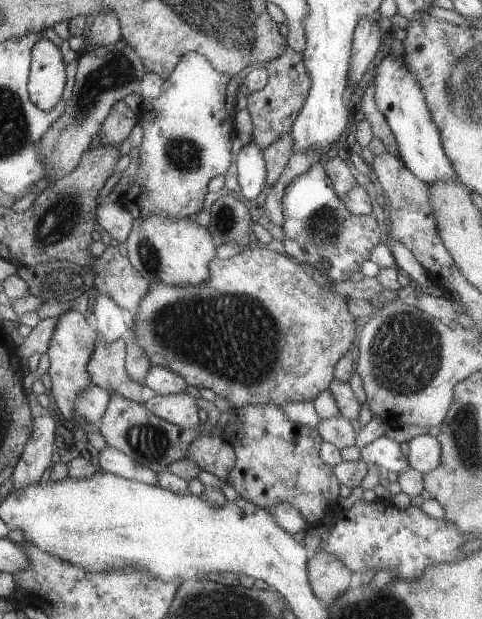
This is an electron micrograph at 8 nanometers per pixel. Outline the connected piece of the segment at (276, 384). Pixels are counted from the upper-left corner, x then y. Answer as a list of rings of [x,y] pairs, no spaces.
[[[260,246],[255,249],[247,247],[245,251],[230,258],[215,256],[210,261],[210,276],[208,280],[197,284],[183,284],[172,286],[169,284],[151,284],[147,293],[139,301],[137,313],[134,316],[134,333],[139,347],[144,349],[153,366],[169,368],[172,372],[179,374],[193,387],[211,389],[216,395],[225,397],[231,402],[231,409],[242,408],[249,404],[275,404],[283,405],[287,402],[311,402],[323,390],[327,390],[334,379],[334,367],[337,361],[351,349],[355,337],[356,319],[351,315],[349,305],[342,294],[324,290],[317,285],[301,268],[301,264],[295,259],[287,259],[280,248],[276,246]]]

